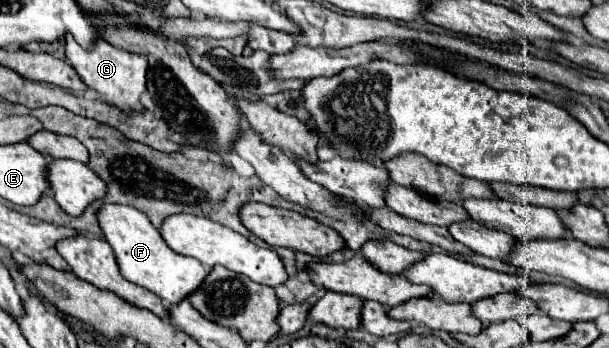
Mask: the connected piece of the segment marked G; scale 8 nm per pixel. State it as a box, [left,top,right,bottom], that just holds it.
[66,35,148,111]

